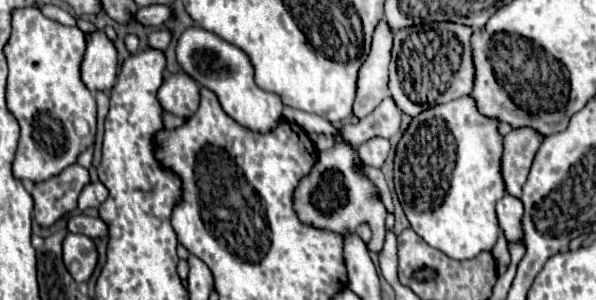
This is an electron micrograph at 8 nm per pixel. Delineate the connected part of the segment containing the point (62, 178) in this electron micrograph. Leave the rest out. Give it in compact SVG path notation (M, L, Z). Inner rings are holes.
M71 164L67 170L63 170L63 174L33 186L31 196L35 200L35 220L41 226L51 226L63 214L75 210L77 198L87 182L89 172L79 164Z

